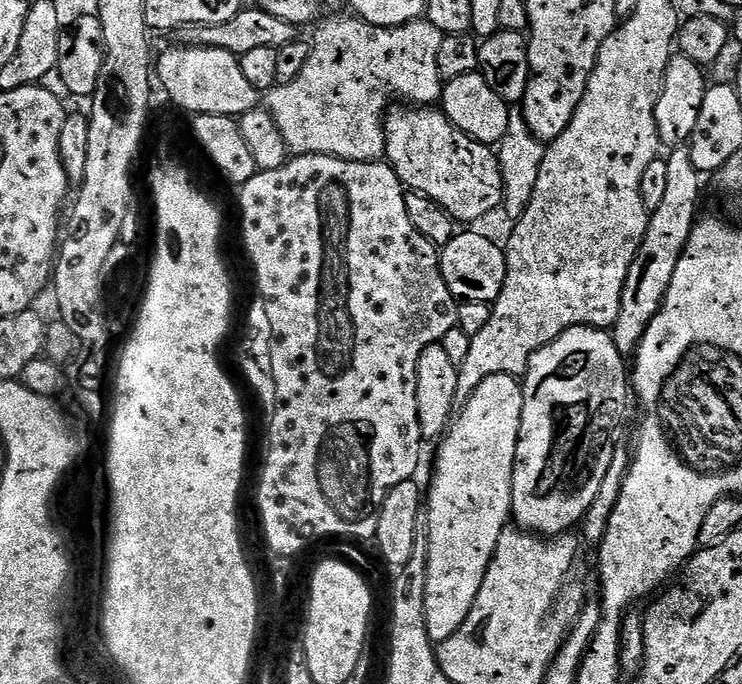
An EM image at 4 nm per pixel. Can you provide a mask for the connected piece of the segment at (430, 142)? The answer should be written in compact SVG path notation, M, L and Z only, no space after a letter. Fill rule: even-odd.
M396 106L384 117L386 146L384 155L387 163L392 165L394 174L404 183L405 189L420 192L426 198L438 202L445 208L453 220L472 226L475 220L488 216L504 203L504 183L500 173L497 153L487 144L471 140L465 132L458 130L449 122L448 117L436 106Z

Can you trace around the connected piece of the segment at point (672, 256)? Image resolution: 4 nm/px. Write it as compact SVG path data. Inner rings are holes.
M676 146L669 152L672 153L667 153L666 156L668 162L666 195L658 210L651 212L648 217L646 238L642 238L642 246L630 266L630 274L622 290L622 306L618 310L616 323L610 329L614 346L618 346L618 350L625 358L635 353L654 314L658 314L666 298L666 290L670 290L670 278L674 278L678 258L682 258L682 250L686 250L686 242L698 219L696 211L700 208L702 173L696 169L694 162L690 162L687 147Z

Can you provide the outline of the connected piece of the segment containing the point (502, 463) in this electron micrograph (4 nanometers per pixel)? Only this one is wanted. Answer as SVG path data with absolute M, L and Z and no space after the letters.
M494 374L474 390L474 394L466 402L464 408L459 409L458 415L453 419L446 435L439 441L440 449L436 452L436 469L432 472L432 485L426 488L426 515L430 522L430 558L426 566L426 630L434 642L450 638L466 622L470 610L474 606L474 598L478 598L478 590L482 590L482 578L486 578L486 570L492 561L494 550L498 546L498 538L509 527L512 515L512 471L516 447L522 426L522 406L524 405L524 389L521 381L515 376Z

